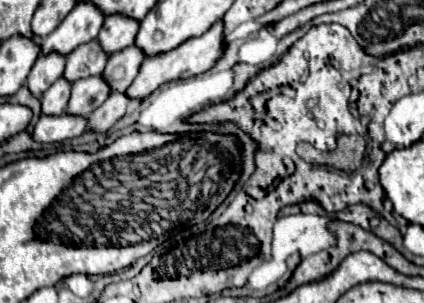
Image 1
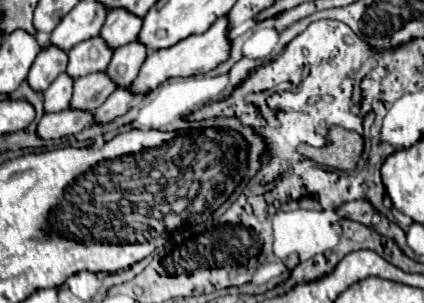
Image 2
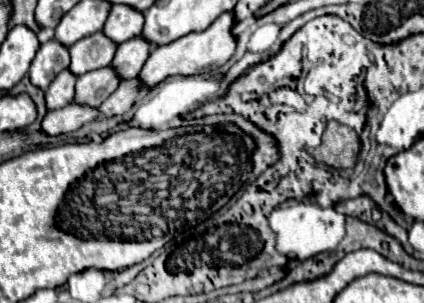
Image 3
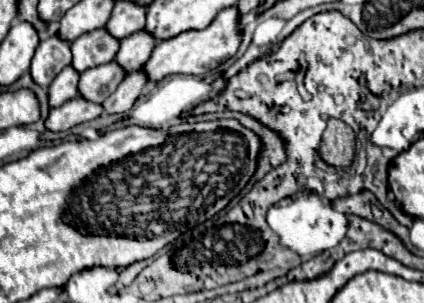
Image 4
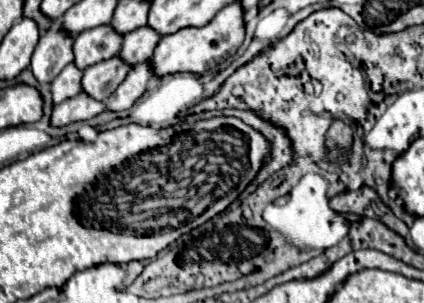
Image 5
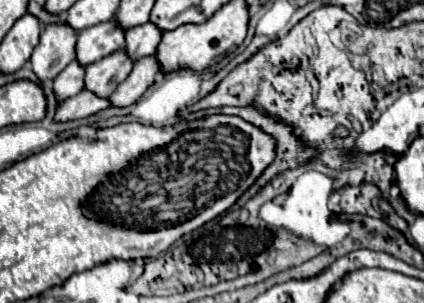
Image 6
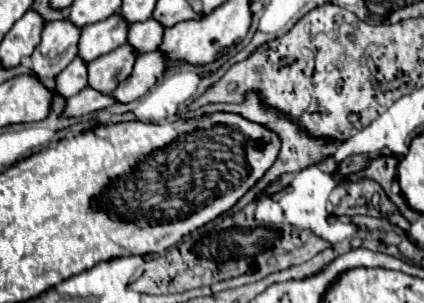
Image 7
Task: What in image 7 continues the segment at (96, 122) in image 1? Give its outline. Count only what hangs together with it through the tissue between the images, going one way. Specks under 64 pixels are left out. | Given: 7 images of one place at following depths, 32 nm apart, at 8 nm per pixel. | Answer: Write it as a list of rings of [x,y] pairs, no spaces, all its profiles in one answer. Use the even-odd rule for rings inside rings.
[[[160,50],[138,56],[132,74],[124,82],[118,84],[118,88],[112,92],[112,98],[120,104],[134,102],[136,98],[144,96],[156,84],[156,78],[164,70],[166,70],[166,64],[164,64],[164,58],[162,58]]]

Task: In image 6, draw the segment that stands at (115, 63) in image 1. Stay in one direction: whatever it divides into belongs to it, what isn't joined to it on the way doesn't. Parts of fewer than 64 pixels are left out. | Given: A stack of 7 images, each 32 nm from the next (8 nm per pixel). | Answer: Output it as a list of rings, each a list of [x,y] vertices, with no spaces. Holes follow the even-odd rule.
[[[142,24],[140,28],[130,28],[126,32],[126,56],[136,62],[144,56],[150,56],[156,52],[156,46],[160,44],[160,36],[162,32],[156,32],[156,28],[152,28],[152,24]]]

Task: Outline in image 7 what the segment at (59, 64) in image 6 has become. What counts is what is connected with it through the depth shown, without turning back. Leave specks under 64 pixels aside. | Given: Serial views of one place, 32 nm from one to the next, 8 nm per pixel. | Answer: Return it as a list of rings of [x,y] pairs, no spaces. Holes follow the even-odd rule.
[[[68,20],[48,22],[42,30],[42,40],[32,52],[32,70],[40,80],[56,78],[74,58],[76,40],[80,38],[80,28],[72,28]]]

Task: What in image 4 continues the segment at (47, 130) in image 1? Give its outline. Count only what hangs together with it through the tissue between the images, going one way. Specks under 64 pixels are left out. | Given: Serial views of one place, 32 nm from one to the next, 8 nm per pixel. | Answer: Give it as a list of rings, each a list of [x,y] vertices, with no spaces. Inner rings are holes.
[[[74,98],[68,104],[50,110],[48,118],[44,120],[44,126],[50,132],[62,132],[62,130],[70,130],[82,122],[94,120],[100,114],[102,112],[100,112],[98,104],[84,104],[84,100]]]

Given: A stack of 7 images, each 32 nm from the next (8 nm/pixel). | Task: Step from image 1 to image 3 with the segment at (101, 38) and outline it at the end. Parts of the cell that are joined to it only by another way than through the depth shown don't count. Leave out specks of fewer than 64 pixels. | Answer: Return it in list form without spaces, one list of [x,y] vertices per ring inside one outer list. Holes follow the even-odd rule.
[[[120,4],[120,6],[112,6],[102,32],[114,44],[122,44],[126,40],[136,38],[140,34],[142,26],[144,26],[144,16],[140,12],[132,12],[132,8],[128,8],[128,6]]]

